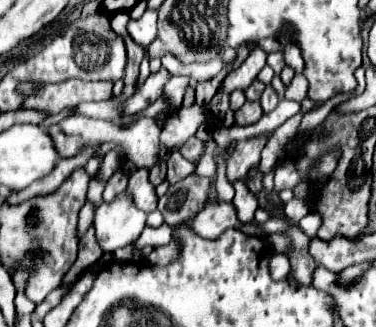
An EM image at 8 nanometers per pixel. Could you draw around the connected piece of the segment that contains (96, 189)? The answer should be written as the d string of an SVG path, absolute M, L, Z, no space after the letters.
M91 181L89 183L89 193L87 193L87 201L89 203L93 203L95 207L99 207L101 203L103 203L103 189L105 189L105 185L101 183L101 181Z

